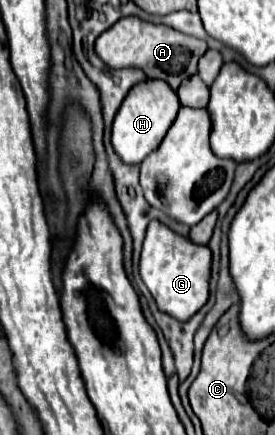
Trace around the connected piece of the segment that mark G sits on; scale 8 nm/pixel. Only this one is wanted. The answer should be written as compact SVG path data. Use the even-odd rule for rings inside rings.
M154 221L146 229L146 239L140 255L140 277L150 289L152 297L158 303L158 309L186 321L190 319L206 301L210 293L210 269L212 269L212 251L210 247L198 247L190 243L188 237L182 237L168 229L164 223Z

